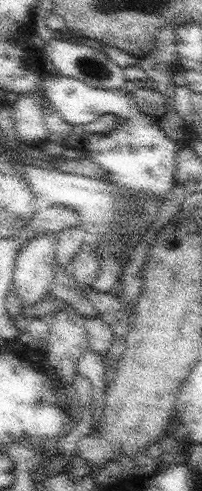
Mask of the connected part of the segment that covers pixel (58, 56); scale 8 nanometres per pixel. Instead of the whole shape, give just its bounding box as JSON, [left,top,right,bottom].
[41,38,126,89]

